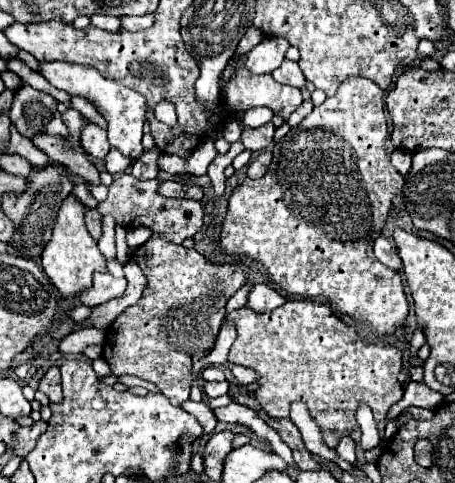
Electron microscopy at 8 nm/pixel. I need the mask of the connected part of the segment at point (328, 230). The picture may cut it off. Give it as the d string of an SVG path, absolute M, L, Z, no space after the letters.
M348 76L336 96L316 106L302 120L298 130L324 130L332 136L284 136L276 142L266 176L260 180L244 178L232 192L220 248L226 256L250 258L260 264L268 280L286 296L328 300L332 308L366 324L378 338L390 336L406 322L408 302L400 274L380 264L372 252L372 244L380 236L392 208L392 198L398 196L404 186L404 176L390 162L384 90L368 78Z

